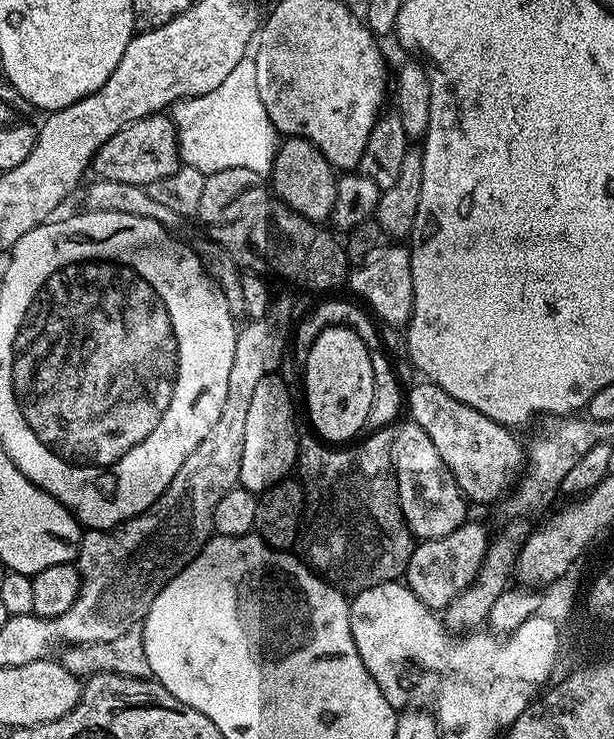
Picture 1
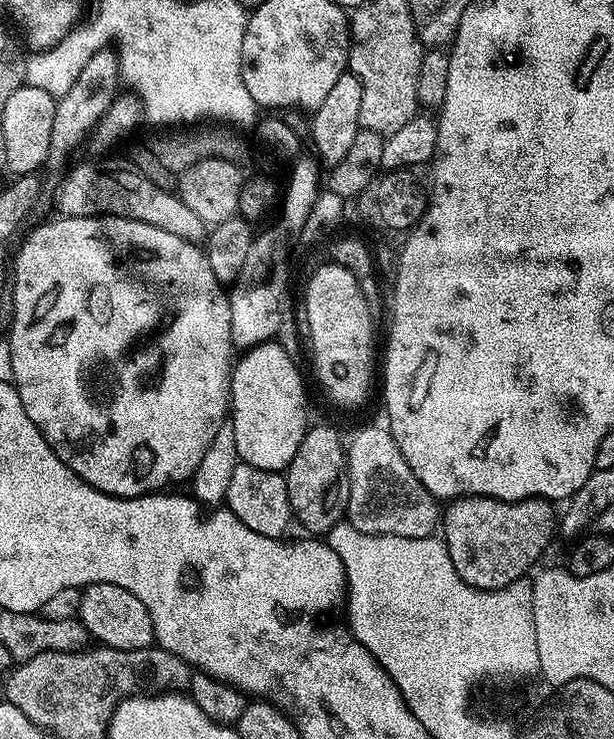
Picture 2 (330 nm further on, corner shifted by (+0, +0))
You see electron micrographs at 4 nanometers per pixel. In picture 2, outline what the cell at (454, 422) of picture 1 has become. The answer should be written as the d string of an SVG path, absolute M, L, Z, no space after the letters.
M462 496L458 500L453 500L443 509L442 512L442 539L444 545L448 548L450 554L450 562L454 566L454 570L458 574L458 578L462 578L462 582L466 582L470 586L474 586L478 590L498 590L505 588L515 582L515 580L523 580L529 574L528 571L536 564L536 559L543 554L548 548L548 543L555 537L558 532L558 512L555 512L553 505L549 501L541 500L495 500L489 496Z

